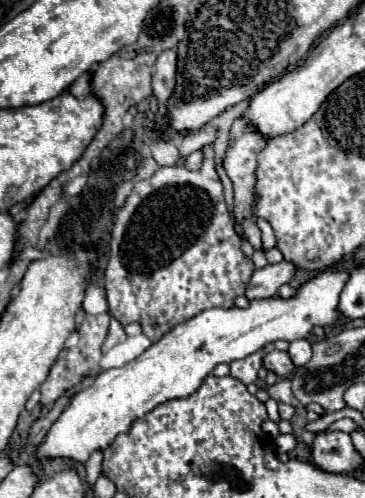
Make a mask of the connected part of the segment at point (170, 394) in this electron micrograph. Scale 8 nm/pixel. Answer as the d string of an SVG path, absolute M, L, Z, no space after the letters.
M335 265L333 271L321 273L315 279L307 281L303 287L299 287L297 295L293 299L281 299L281 297L271 297L271 299L261 299L261 301L251 301L251 305L247 309L207 309L203 313L199 313L197 317L173 327L161 341L157 341L155 345L151 345L141 357L133 359L131 363L117 367L117 369L109 369L103 371L91 387L85 387L83 391L75 393L69 407L61 413L61 417L53 423L53 427L47 433L47 439L39 445L37 455L39 457L69 457L75 461L85 463L89 459L89 455L95 449L105 449L109 447L109 443L119 435L129 431L131 423L137 417L143 417L145 413L149 413L151 409L155 409L157 405L169 401L169 399L179 399L179 397L189 397L191 393L195 393L201 385L201 381L219 365L219 363L231 363L237 359L243 359L271 343L275 343L277 339L285 339L285 341L295 341L295 339L303 339L311 333L311 329L315 325L327 327L333 325L339 317L339 311L335 311L337 303L339 303L339 291L343 289L343 283L347 281L347 265Z

